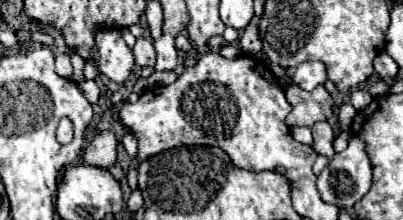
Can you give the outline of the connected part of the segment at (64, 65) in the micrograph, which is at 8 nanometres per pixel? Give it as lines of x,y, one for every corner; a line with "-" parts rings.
58,54
56,56
56,72
64,78
72,76
72,64
70,64
70,56
68,54

